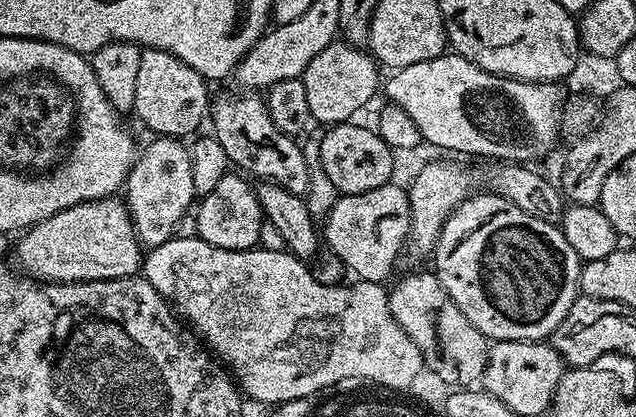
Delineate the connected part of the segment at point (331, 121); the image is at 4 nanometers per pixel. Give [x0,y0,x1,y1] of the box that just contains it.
[301,41,381,126]

